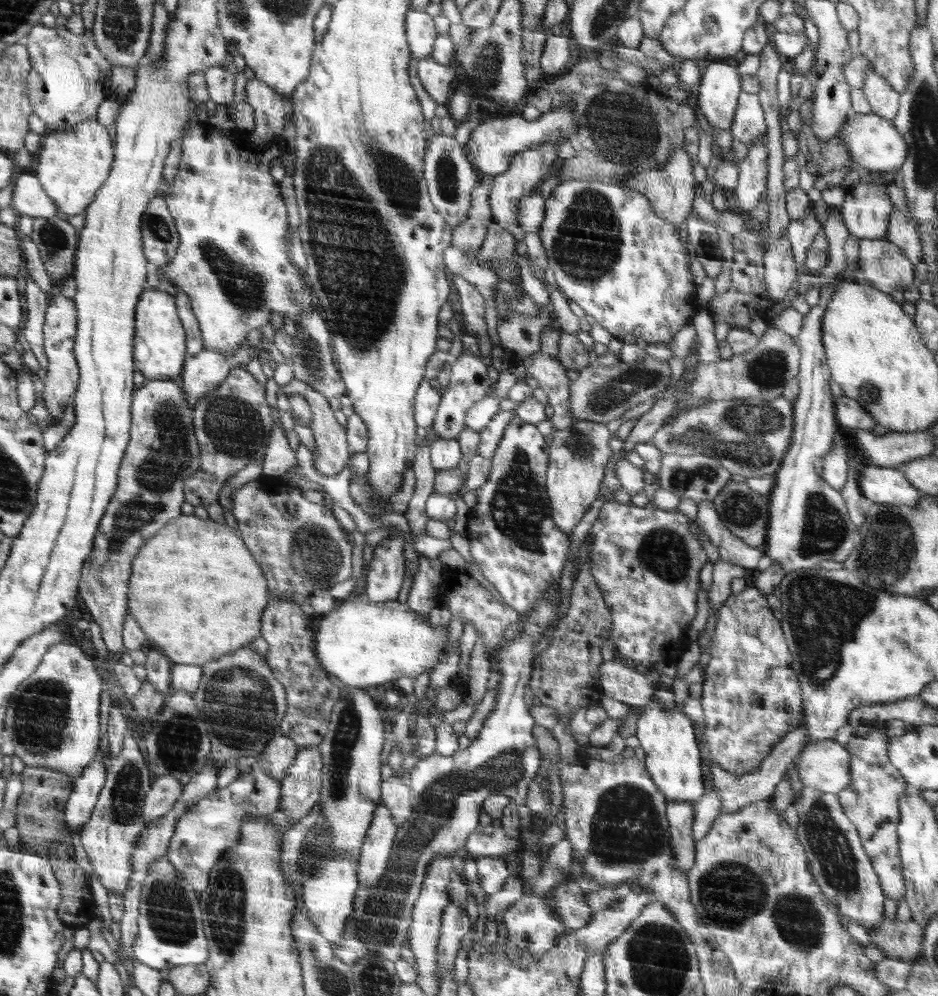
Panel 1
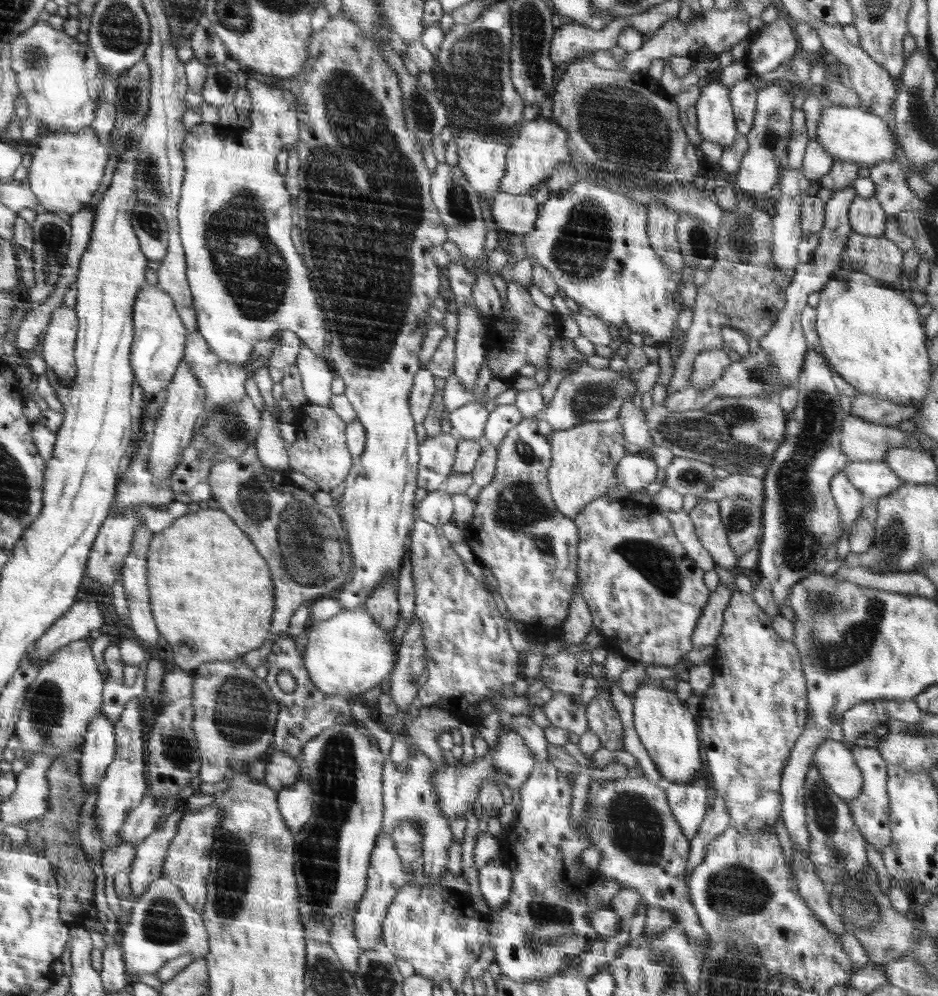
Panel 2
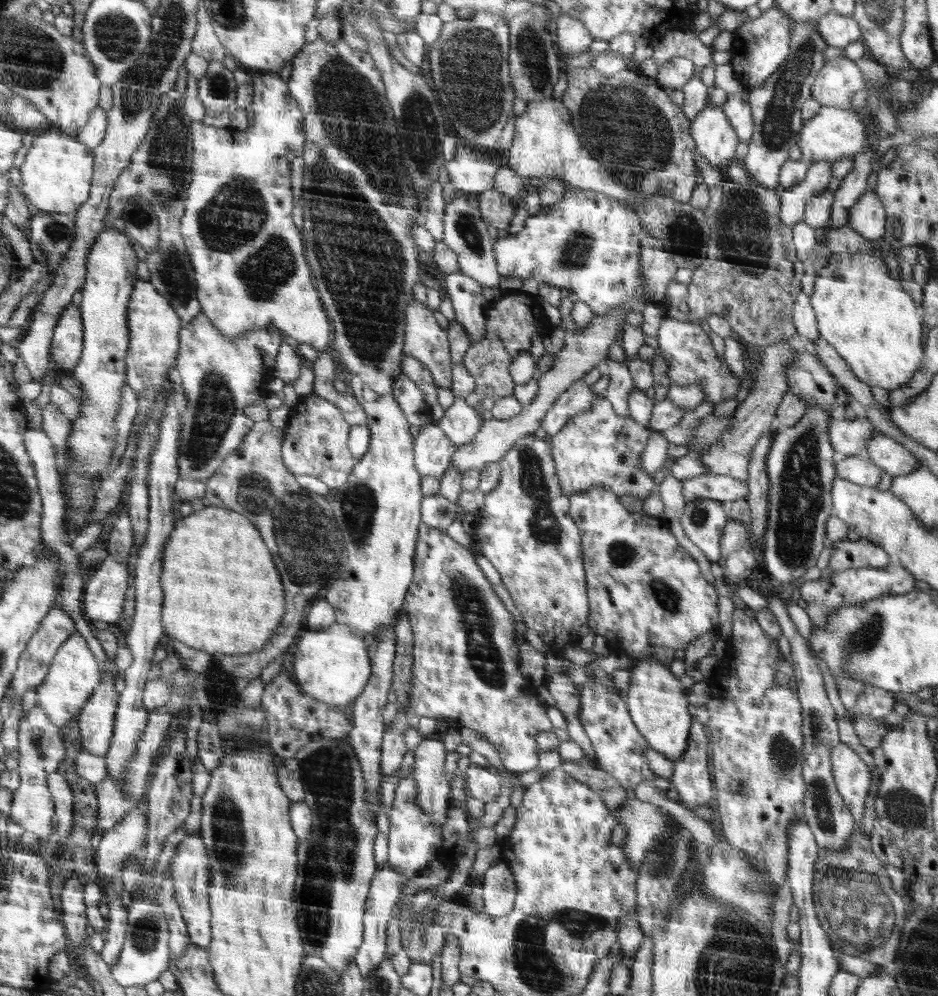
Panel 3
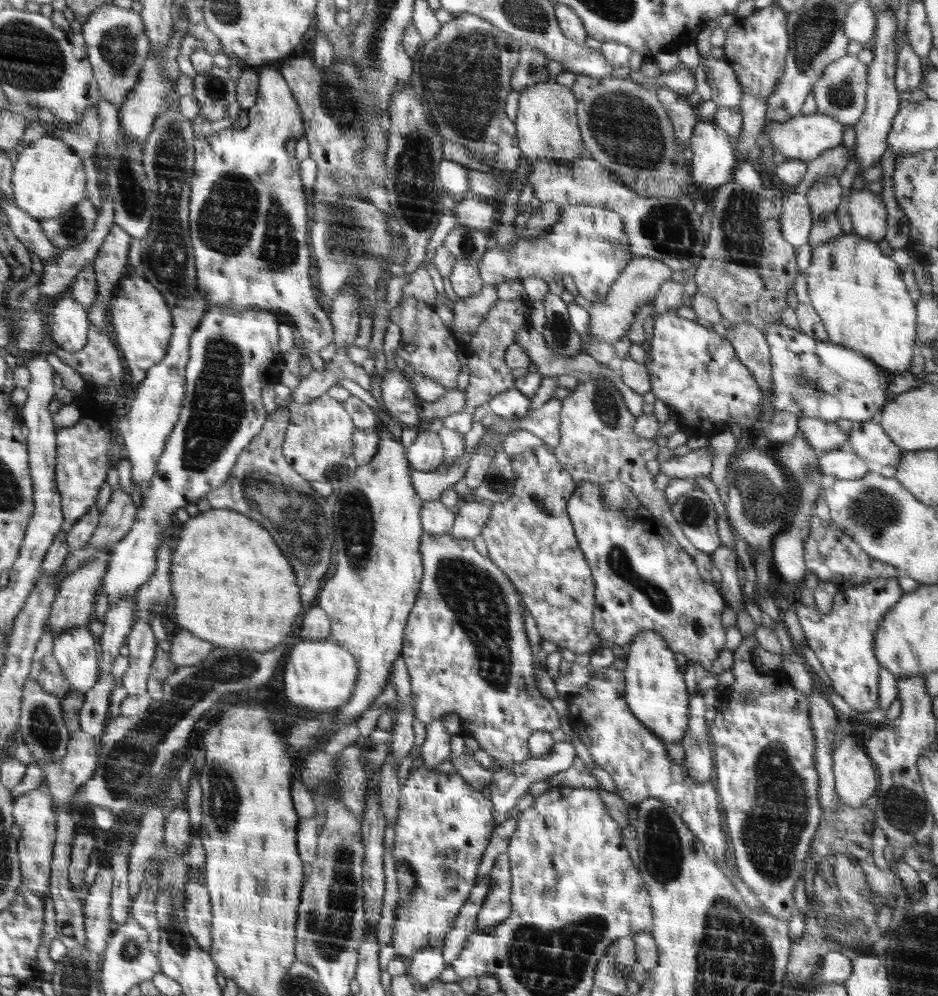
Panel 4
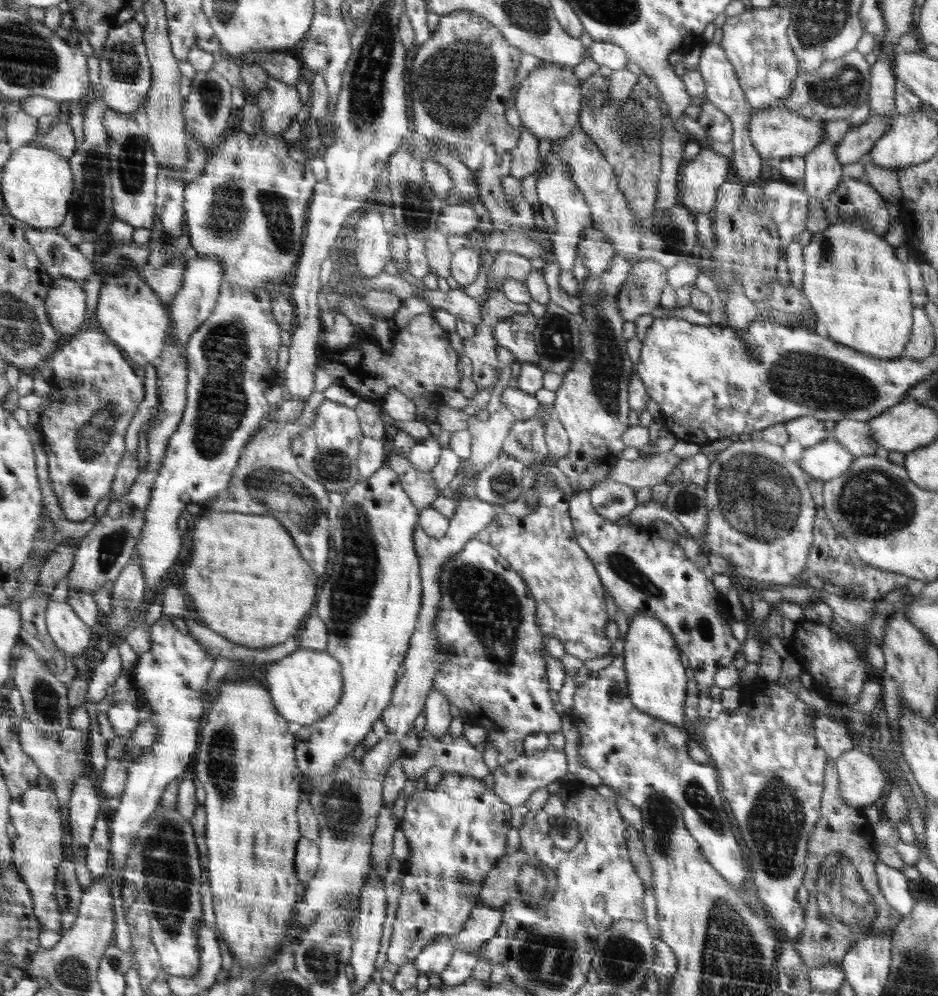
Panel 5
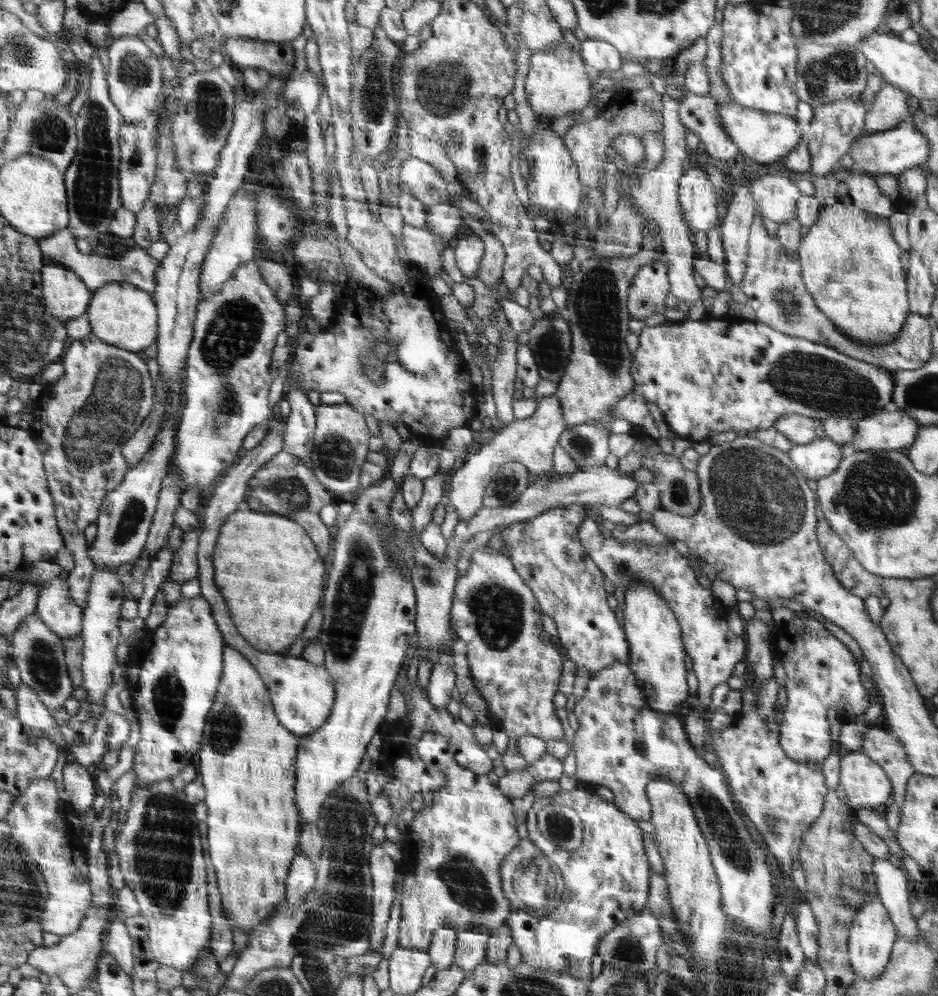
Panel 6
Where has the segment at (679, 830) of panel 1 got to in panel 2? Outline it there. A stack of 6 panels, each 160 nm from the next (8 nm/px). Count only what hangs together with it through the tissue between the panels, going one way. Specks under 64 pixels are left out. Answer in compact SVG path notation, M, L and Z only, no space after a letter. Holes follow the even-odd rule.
M702 770L698 779L688 784L664 784L669 806L689 841L695 837L696 831L702 825L709 810L706 794L709 782L707 781Z

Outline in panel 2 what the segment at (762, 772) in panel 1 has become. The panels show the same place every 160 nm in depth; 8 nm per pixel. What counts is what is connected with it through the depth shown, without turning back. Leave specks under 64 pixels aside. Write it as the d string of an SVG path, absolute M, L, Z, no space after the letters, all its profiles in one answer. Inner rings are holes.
M717 795L714 806L709 808L702 825L696 831L695 837L692 838L692 841L689 841L689 861L685 873L686 884L691 871L703 862L704 856L708 852L706 848L708 848L710 842L714 842L714 837L721 835L729 825L731 825L731 822L728 808L724 804L724 798Z

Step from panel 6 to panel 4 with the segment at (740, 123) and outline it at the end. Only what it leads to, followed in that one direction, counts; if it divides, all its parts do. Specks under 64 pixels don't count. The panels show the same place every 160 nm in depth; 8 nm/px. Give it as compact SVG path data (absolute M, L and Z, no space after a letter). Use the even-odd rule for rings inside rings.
M826 114L799 115L790 117L786 122L765 122L762 138L768 139L776 151L788 159L800 159L805 162L818 158L830 148L843 144L845 124Z

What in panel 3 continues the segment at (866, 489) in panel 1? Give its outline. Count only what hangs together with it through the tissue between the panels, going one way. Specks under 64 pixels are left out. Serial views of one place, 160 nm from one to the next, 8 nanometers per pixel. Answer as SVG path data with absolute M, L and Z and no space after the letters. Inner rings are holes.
M853 455L835 463L836 476L860 486L878 486L882 469L865 455Z

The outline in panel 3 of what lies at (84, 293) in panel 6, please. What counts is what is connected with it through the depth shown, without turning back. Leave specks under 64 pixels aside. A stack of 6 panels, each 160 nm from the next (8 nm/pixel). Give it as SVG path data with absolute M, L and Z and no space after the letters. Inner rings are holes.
M70 304L60 316L53 331L53 368L69 373L77 367L85 350L84 320L79 307Z

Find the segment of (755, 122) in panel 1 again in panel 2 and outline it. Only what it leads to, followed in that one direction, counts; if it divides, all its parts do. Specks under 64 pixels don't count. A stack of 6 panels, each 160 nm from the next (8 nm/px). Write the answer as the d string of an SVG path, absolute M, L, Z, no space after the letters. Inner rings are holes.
M746 78L729 89L729 97L732 99L733 114L737 116L738 130L742 136L747 135L756 115L756 88Z

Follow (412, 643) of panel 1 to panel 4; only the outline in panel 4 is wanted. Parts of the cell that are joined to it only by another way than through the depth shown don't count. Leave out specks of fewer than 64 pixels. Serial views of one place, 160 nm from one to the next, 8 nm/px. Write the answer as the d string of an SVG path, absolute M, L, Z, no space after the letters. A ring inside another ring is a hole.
M330 637L299 640L286 658L284 696L294 708L320 712L322 715L331 714L350 700L359 677L360 667L357 660L338 641Z

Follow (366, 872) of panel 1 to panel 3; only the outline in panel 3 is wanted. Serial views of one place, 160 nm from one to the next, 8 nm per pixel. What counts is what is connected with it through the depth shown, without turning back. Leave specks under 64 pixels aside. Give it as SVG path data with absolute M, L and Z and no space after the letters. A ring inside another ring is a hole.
M388 862L384 863L384 866L375 872L371 880L368 898L366 899L366 912L364 912L364 940L362 940L362 946L357 950L356 957L354 958L363 976L363 980L372 971L375 971L385 959L388 923L390 923L393 908L397 904L402 889L407 884L407 880L409 880L409 876L398 872Z

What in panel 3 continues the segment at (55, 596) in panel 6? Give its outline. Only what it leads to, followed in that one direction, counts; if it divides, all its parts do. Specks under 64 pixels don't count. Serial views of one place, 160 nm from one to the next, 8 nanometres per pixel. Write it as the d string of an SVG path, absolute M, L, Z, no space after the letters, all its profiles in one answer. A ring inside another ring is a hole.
M78 632L72 633L57 649L44 680L37 686L36 703L44 707L52 723L64 729L80 716L81 710L101 684L101 673L86 639Z

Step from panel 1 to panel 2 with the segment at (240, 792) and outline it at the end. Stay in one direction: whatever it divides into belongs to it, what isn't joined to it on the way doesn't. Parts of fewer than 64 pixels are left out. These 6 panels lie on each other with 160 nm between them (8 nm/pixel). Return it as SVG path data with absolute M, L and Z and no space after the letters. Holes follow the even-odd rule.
M214 803L182 818L177 837L174 837L170 842L164 870L162 870L162 876L177 883L186 902L190 903L190 906L193 906L194 910L198 910L198 914L201 915L207 899L210 851L214 845L214 829L218 825L218 819L220 819L220 808Z

